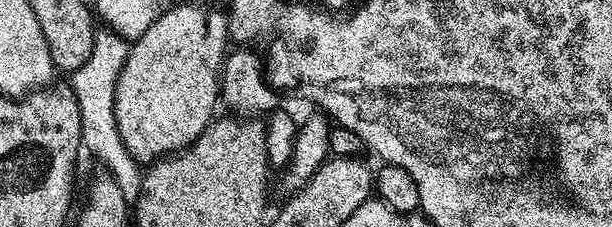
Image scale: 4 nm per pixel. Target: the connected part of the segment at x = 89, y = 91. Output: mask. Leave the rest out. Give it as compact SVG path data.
M98 30L94 34L94 46L88 62L75 71L70 87L77 96L81 114L81 136L83 147L96 156L107 168L107 173L118 184L127 204L137 203L142 193L142 168L120 138L115 120L115 90L120 70L127 60L129 45L118 33L111 30Z

